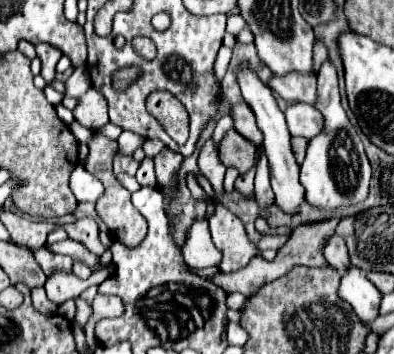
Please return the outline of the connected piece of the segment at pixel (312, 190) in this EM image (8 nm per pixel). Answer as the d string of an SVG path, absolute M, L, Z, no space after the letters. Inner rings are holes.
M326 61L318 73L318 95L314 107L322 113L324 127L320 135L308 141L308 151L304 163L300 165L300 183L306 189L308 201L314 207L326 209L340 209L342 205L354 205L358 201L364 201L370 183L370 163L356 129L350 125L348 115L340 105L338 77L330 61Z

